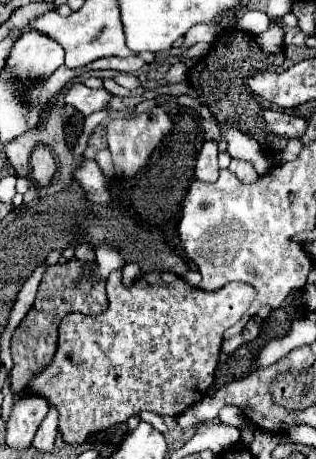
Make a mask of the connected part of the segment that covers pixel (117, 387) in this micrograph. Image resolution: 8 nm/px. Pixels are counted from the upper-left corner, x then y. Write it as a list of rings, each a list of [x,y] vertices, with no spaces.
[[[116,269],[110,273],[108,281],[106,281],[106,295],[108,295],[108,307],[106,311],[98,313],[98,315],[84,315],[84,313],[68,313],[62,321],[60,321],[60,337],[58,337],[58,349],[54,353],[54,359],[50,361],[48,367],[44,367],[36,379],[30,379],[30,383],[26,385],[26,389],[20,395],[40,395],[44,397],[52,407],[56,407],[58,411],[58,431],[62,433],[62,439],[66,443],[84,443],[88,439],[88,435],[98,433],[98,431],[106,431],[108,427],[116,425],[116,423],[124,423],[128,421],[132,415],[138,415],[140,411],[152,411],[158,415],[172,415],[178,417],[182,411],[186,411],[186,407],[192,407],[194,403],[198,403],[204,393],[208,391],[208,387],[214,383],[214,371],[218,365],[218,355],[220,355],[220,345],[222,345],[222,335],[228,327],[232,327],[250,307],[252,299],[254,299],[254,287],[246,285],[246,283],[228,283],[226,287],[218,289],[218,291],[200,291],[192,285],[188,285],[184,279],[180,279],[174,273],[144,273],[132,287],[124,287],[122,285],[122,271]]]

